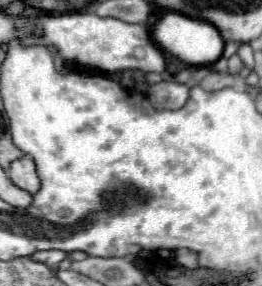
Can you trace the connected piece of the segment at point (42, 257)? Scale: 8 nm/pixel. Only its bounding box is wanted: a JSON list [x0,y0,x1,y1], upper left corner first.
[31,251,67,267]

